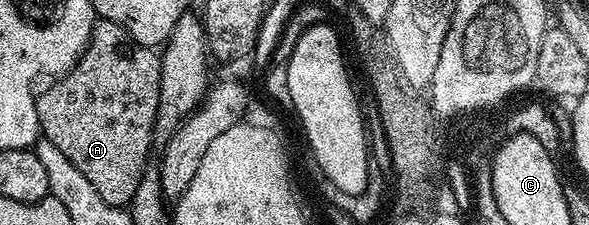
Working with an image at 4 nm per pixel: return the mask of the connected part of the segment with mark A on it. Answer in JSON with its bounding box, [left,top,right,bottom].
[36,18,160,208]

